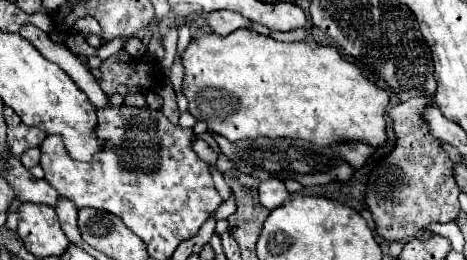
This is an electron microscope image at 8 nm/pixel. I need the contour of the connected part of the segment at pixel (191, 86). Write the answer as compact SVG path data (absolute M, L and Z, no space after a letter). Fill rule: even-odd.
M198 28L194 38L190 40L190 44L186 46L186 50L180 54L182 58L182 66L184 66L184 84L182 84L182 92L188 98L188 110L196 120L202 120L208 124L208 130L214 134L220 134L224 138L228 138L230 142L236 140L256 140L260 136L264 138L298 138L298 140L306 140L310 144L316 146L330 146L334 142L364 142L370 146L380 146L386 142L386 132L384 132L384 108L388 104L388 96L384 90L380 90L376 84L372 84L370 80L364 78L364 74L348 60L344 60L344 56L334 48L334 46L320 46L316 42L278 42L270 36L262 36L254 30L236 30L230 32L226 36L220 36L212 30L204 30Z

